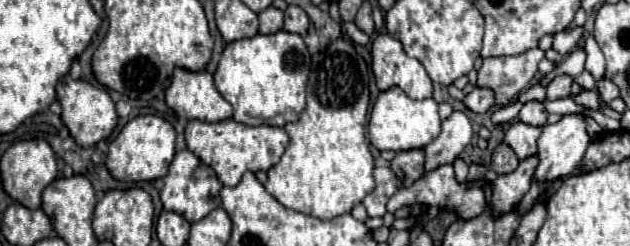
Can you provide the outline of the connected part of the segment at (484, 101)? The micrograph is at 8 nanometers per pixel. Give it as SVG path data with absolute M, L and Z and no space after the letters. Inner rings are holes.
M476 87L470 95L464 97L464 105L472 111L472 113L486 113L492 107L492 99L494 93L490 89L480 89Z

